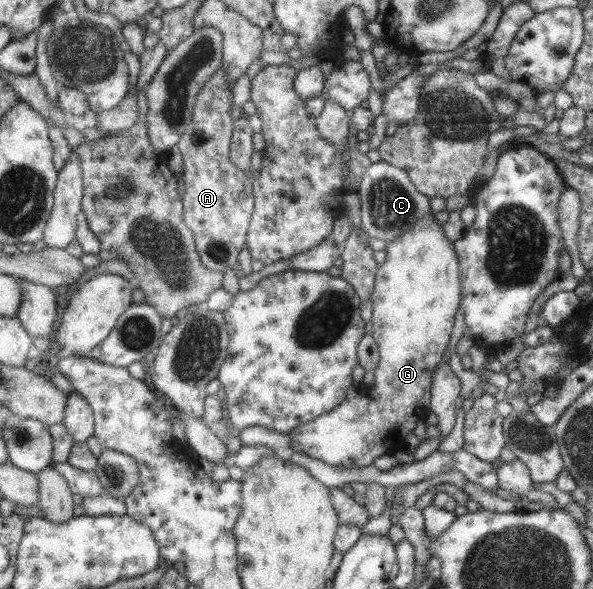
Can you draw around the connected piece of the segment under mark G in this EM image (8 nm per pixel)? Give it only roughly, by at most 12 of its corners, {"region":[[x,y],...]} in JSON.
{"region":[[426,213],[386,242],[373,384],[288,435],[359,468],[404,451],[461,306]]}

